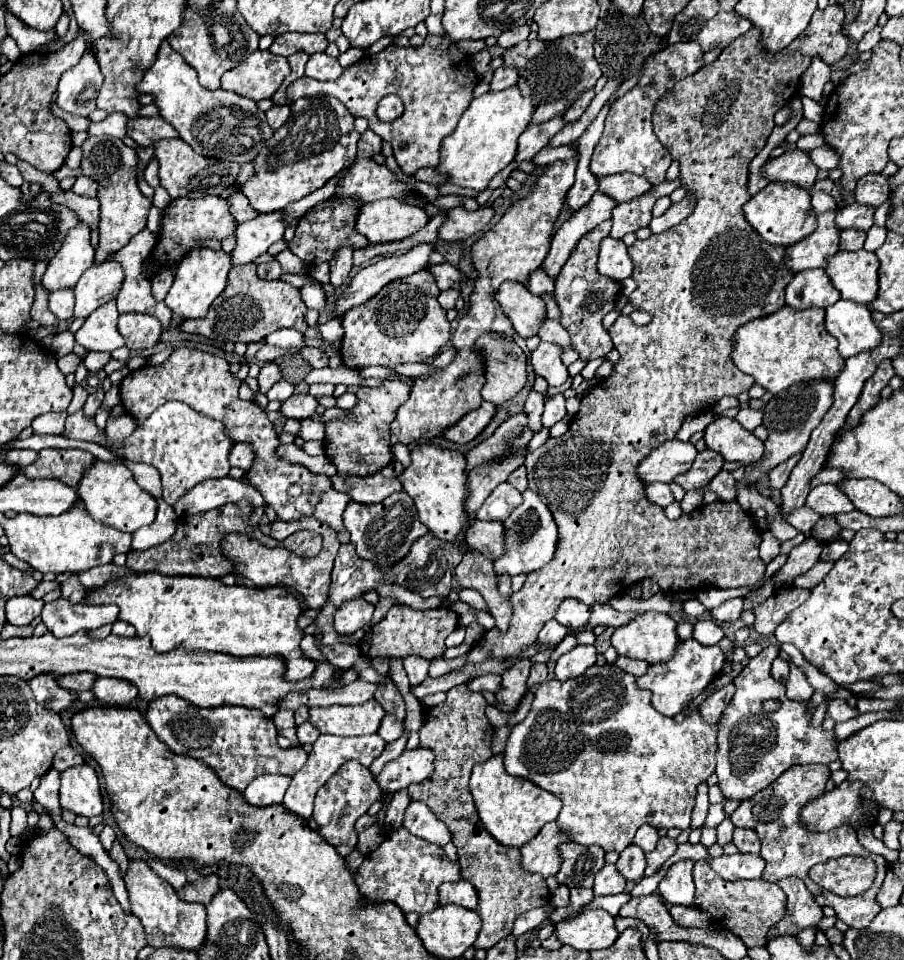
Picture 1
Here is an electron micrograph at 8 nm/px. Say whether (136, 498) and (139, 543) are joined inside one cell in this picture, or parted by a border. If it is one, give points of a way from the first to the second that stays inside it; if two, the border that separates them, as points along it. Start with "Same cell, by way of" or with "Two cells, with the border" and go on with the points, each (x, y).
Two cells, with the border (132, 533), (139, 530), (139, 528), (151, 526), (151, 524), (155, 522), (158, 510), (157, 499)

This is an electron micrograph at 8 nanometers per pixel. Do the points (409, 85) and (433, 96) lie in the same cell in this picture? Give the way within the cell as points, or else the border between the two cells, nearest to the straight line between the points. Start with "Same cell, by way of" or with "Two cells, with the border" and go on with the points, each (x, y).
Same cell, by way of (415, 83)

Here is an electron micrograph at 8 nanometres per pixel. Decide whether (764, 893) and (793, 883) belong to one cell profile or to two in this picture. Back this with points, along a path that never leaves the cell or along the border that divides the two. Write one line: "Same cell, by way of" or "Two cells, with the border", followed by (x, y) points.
Two cells, with the border (766, 943), (768, 931), (772, 928), (772, 925), (784, 919), (786, 912), (786, 894), (777, 883)

